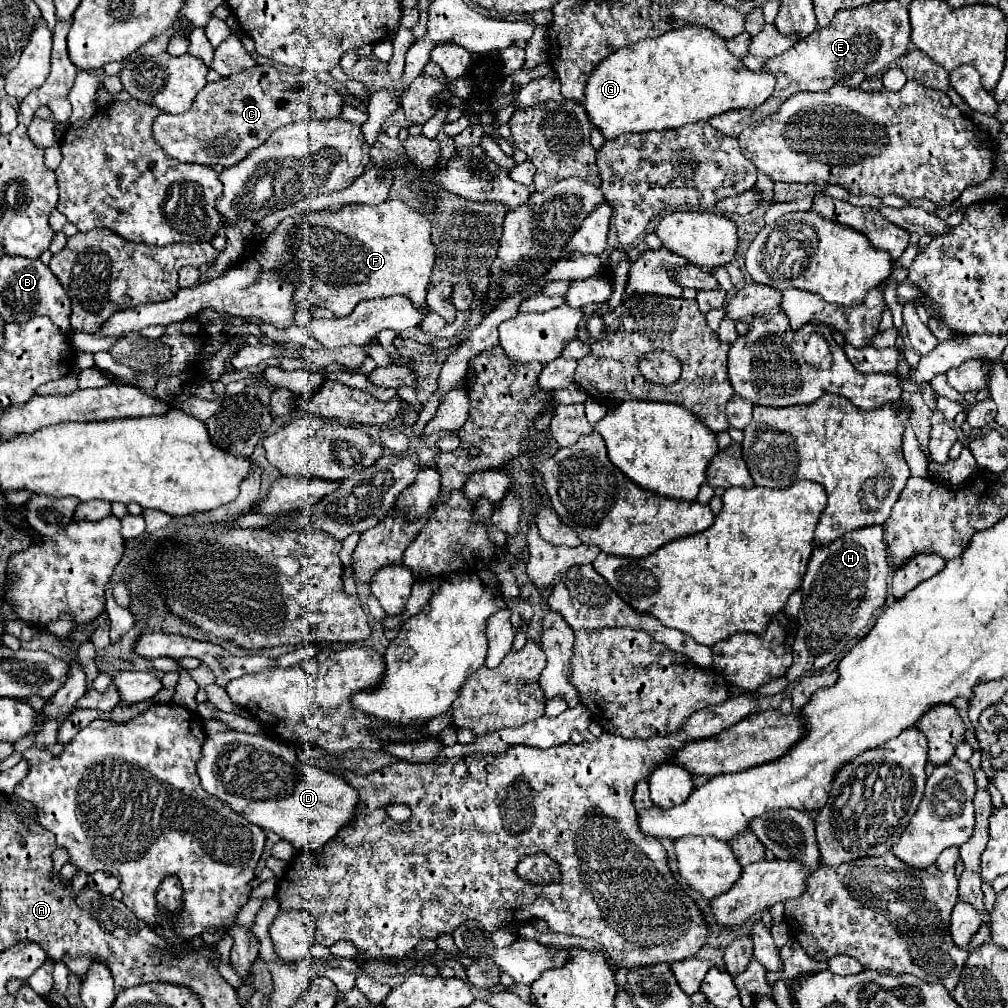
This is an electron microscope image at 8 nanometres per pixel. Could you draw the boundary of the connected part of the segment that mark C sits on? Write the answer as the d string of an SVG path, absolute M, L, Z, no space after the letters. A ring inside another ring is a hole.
M269 64L263 66L253 66L245 72L237 72L233 76L225 76L219 78L217 82L207 84L199 96L193 102L193 108L185 114L161 114L155 120L153 126L153 134L157 138L157 142L165 148L165 152L173 158L177 158L179 162L195 162L195 164L205 164L211 168L229 168L237 162L241 162L253 148L265 144L265 140L269 140L269 136L287 124L293 122L301 122L305 118L319 118L319 120L327 120L327 118L335 118L341 116L341 110L345 106L343 96L335 89L329 86L329 81L334 81L329 73L315 73L309 71L301 71L299 73L281 71Z

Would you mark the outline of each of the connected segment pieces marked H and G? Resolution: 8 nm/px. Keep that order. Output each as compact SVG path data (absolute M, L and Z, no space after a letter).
M867 526L853 530L829 546L815 546L809 558L807 574L803 576L803 606L797 622L799 630L793 642L793 666L787 670L787 680L795 682L805 672L823 670L839 658L851 640L859 638L875 610L887 600L887 574L883 528Z
M683 26L665 32L659 38L645 38L637 44L619 48L605 58L595 72L591 72L585 84L585 110L595 128L601 130L605 140L615 140L629 132L651 132L651 130L675 130L685 124L709 120L717 114L735 108L757 108L761 106L775 88L775 76L769 72L749 72L735 56L729 54L725 40L703 26Z

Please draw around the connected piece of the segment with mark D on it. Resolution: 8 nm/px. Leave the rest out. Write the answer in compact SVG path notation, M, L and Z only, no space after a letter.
M237 730L209 734L203 744L201 760L197 762L197 776L205 792L229 804L237 814L245 816L251 824L257 824L265 830L279 834L295 848L305 850L321 848L337 834L339 828L343 828L353 818L357 808L357 792L341 776L303 764L297 758L293 746L289 746L283 740L269 738L265 734L247 734Z

